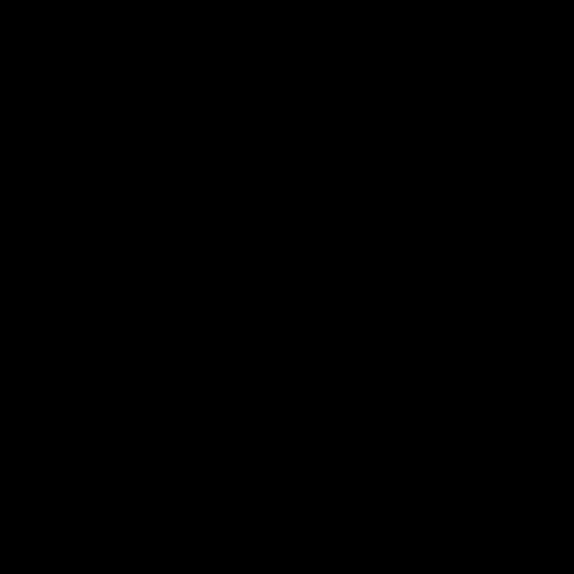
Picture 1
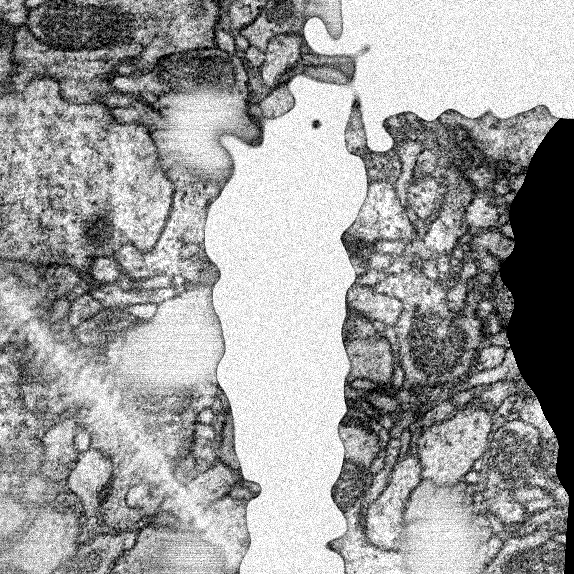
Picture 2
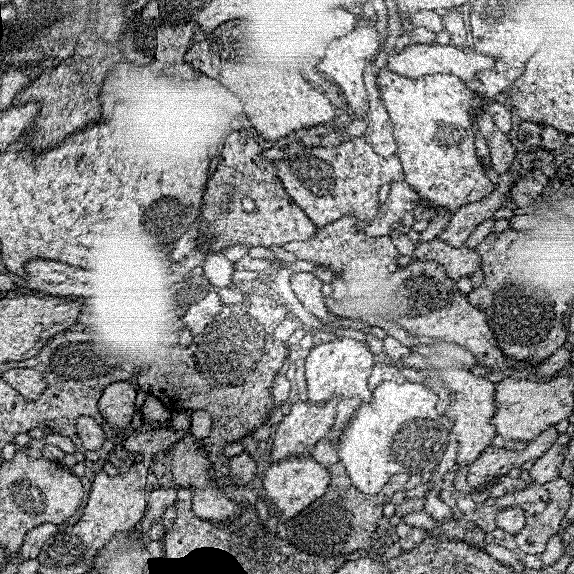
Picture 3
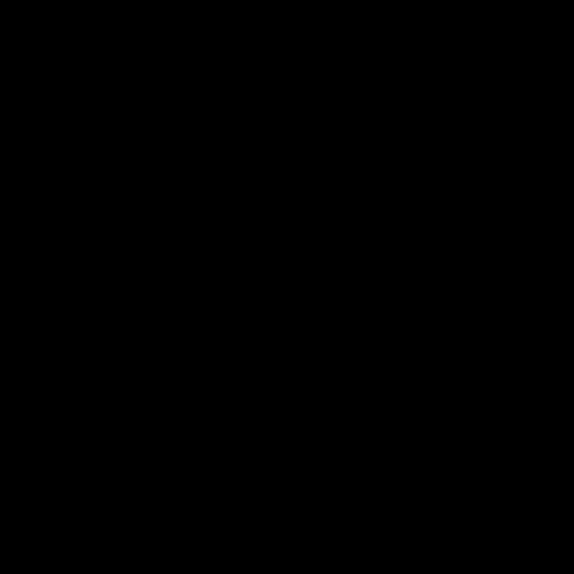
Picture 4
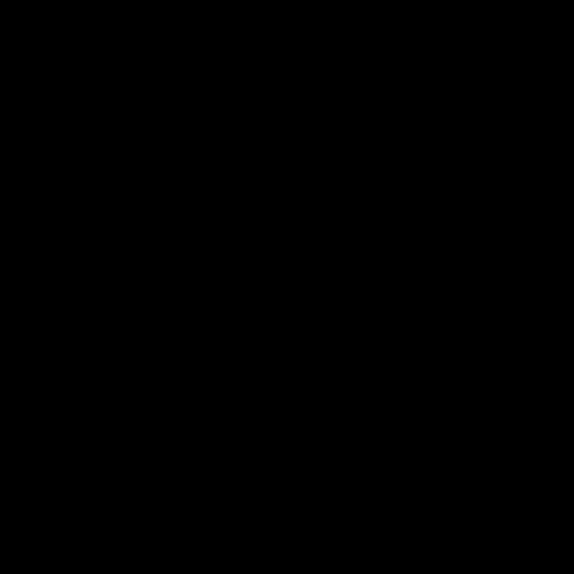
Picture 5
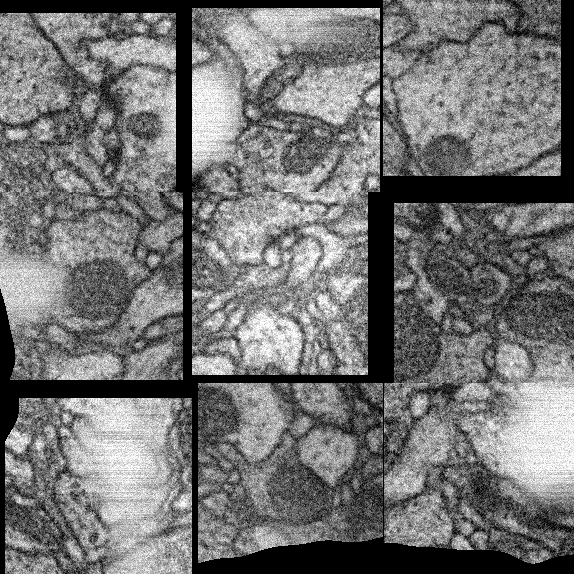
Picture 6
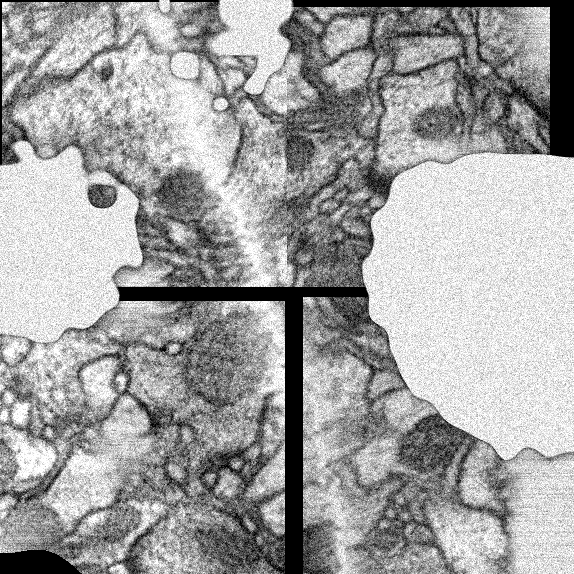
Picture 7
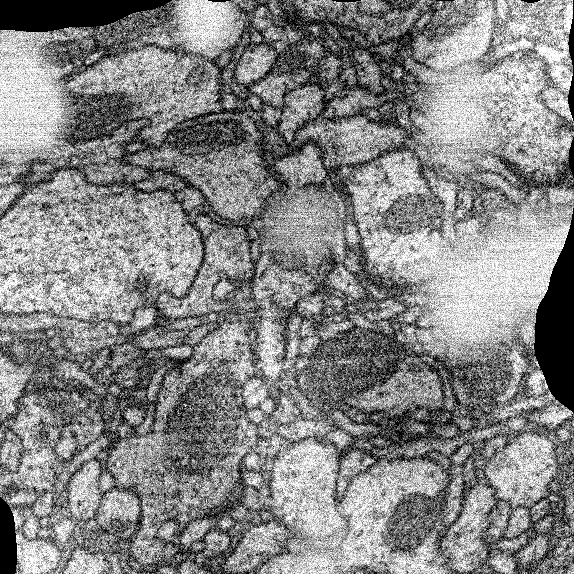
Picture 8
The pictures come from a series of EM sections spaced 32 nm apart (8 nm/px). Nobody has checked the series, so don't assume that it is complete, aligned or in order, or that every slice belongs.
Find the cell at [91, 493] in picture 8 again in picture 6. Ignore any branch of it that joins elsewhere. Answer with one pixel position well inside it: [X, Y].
[511, 364]

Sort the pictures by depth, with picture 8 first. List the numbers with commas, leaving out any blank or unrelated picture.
8, 2, 7, 3, 6

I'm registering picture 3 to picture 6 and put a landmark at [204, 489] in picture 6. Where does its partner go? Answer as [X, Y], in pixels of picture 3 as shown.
[420, 521]

